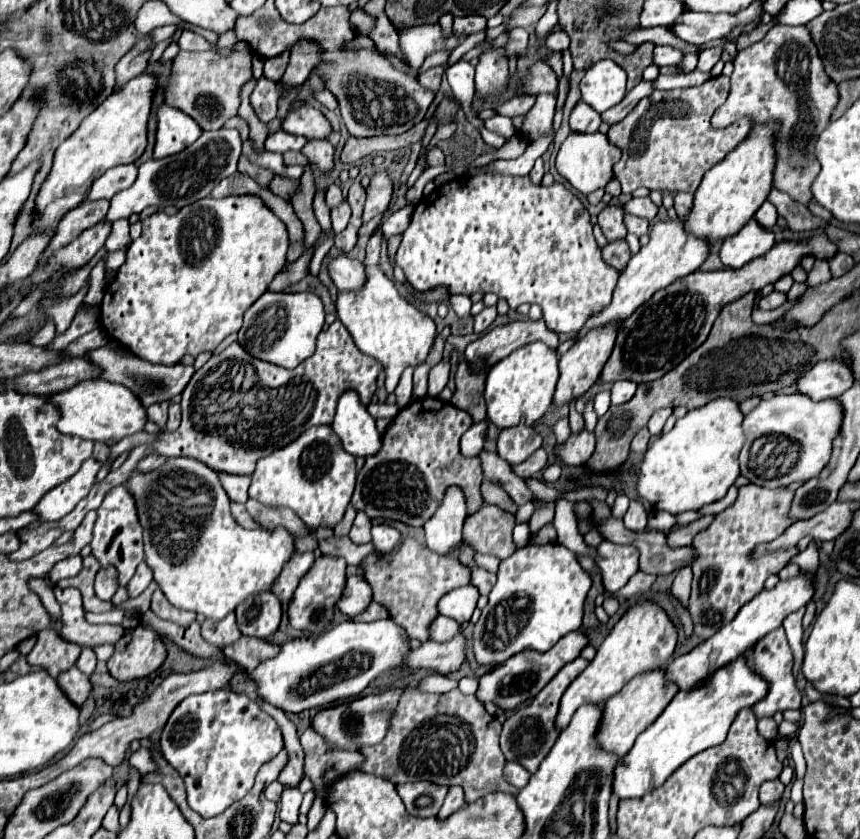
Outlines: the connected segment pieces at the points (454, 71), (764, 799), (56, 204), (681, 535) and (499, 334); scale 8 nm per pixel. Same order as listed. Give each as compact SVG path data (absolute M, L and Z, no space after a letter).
M457 61L455 65L447 67L445 77L447 77L455 97L459 99L467 120L476 128L484 125L484 120L479 119L474 109L471 109L471 99L473 99L475 93L475 67L467 61Z
M775 779L775 781L765 781L763 785L761 785L761 791L759 791L759 801L761 801L761 805L773 805L773 803L777 803L781 797L783 797L783 783L779 781L779 779Z
M149 73L127 81L125 85L121 85L121 89L115 89L89 117L85 117L79 129L59 145L59 149L55 151L53 169L35 201L37 219L33 227L37 231L51 229L59 217L63 217L67 211L85 201L93 181L101 177L107 169L119 163L135 163L143 155L147 147L151 103L157 87L157 77Z
M705 515L705 517L701 517L699 521L693 521L693 523L687 525L687 527L675 527L675 529L671 529L671 531L667 533L667 545L669 545L671 549L691 545L695 533L701 531L703 527L707 527L711 521L713 521L713 515Z
M517 321L503 327L495 327L489 333L481 335L477 341L469 343L465 349L465 359L471 367L471 373L481 373L499 363L515 349L541 341L551 349L557 349L559 337L557 333L549 331L545 321Z

